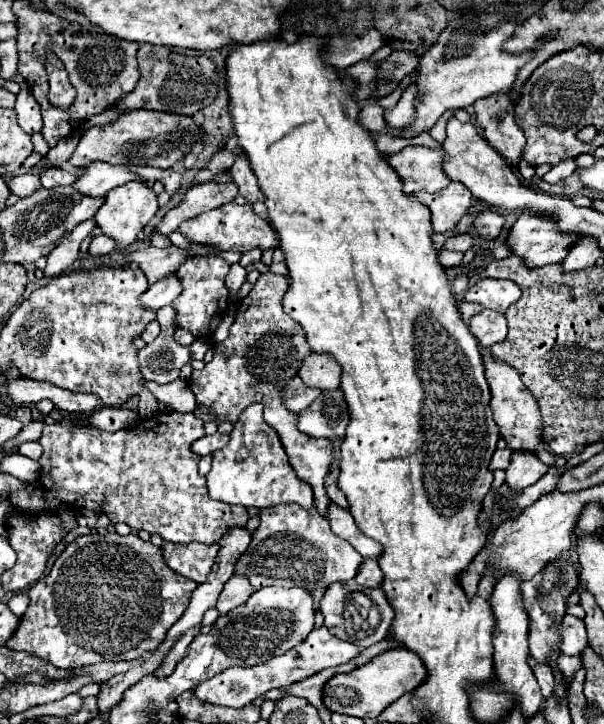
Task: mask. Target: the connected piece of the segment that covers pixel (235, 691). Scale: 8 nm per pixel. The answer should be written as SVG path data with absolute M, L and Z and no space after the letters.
M327 627L313 629L311 635L299 647L293 647L285 655L273 657L263 665L231 667L227 671L221 671L213 679L207 679L207 681L199 683L193 689L193 693L199 701L207 701L207 703L213 703L213 705L245 707L251 701L255 701L257 697L261 697L263 693L267 693L269 689L279 689L279 687L297 683L297 681L301 681L301 679L305 679L305 677L309 677L317 671L323 671L327 667L337 667L341 663L347 663L347 661L355 659L355 655L359 655L359 651L361 651L361 647L355 647L353 643L335 639L335 635L331 635L331 631L327 631Z

